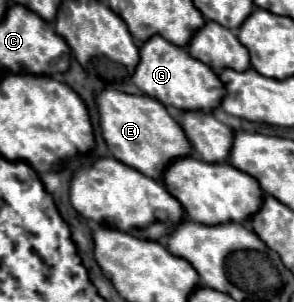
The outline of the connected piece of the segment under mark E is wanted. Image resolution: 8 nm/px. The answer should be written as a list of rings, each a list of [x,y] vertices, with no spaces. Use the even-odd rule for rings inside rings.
[[[109,87],[97,93],[97,105],[101,115],[101,131],[109,151],[115,159],[141,171],[143,175],[161,179],[161,171],[165,171],[165,163],[169,163],[169,159],[193,153],[189,143],[185,143],[185,135],[181,135],[181,127],[177,127],[177,121],[157,99],[147,95],[129,95]]]

